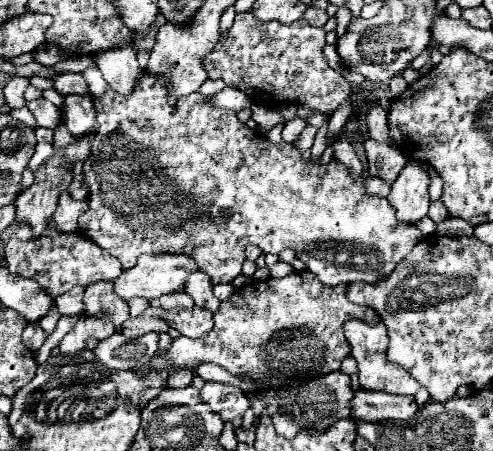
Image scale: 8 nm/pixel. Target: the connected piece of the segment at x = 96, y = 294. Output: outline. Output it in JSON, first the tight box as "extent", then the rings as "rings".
{"extent":[84,281,130,331],"rings":[[[114,281],[94,283],[92,287],[88,287],[86,295],[84,295],[84,305],[86,305],[86,315],[110,319],[116,325],[116,329],[120,331],[122,323],[130,315],[128,315],[128,303],[114,293],[112,283]]]}

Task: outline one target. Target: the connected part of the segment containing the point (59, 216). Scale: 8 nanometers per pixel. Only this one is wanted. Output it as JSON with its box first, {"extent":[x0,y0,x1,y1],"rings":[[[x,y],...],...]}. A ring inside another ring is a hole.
{"extent":[52,191,88,233],"rings":[[[64,191],[64,195],[60,195],[60,201],[58,201],[58,209],[54,211],[52,219],[54,223],[58,225],[58,229],[70,233],[70,231],[76,231],[78,227],[78,217],[88,209],[88,201],[76,201],[70,197],[68,191]]]}

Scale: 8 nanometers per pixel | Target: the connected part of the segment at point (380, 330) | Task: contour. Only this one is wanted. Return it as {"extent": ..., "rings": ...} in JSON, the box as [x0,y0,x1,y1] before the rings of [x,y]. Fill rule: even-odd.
{"extent":[344,319,420,395],"rings":[[[352,319],[344,323],[344,335],[346,335],[346,341],[350,343],[350,355],[358,363],[358,377],[360,377],[362,389],[384,391],[384,393],[394,393],[394,395],[414,395],[420,389],[420,383],[416,383],[416,379],[412,379],[404,367],[388,361],[386,357],[388,331],[382,321],[376,325],[368,325],[366,321]]]}

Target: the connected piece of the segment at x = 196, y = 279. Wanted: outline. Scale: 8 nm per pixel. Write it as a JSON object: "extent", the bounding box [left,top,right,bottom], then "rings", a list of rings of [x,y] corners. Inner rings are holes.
{"extent":[184,271,220,313],"rings":[[[196,271],[188,277],[188,283],[186,283],[184,291],[196,301],[198,307],[204,307],[212,313],[220,307],[220,301],[212,293],[212,283],[210,283],[208,275],[204,275],[202,271]]]}

